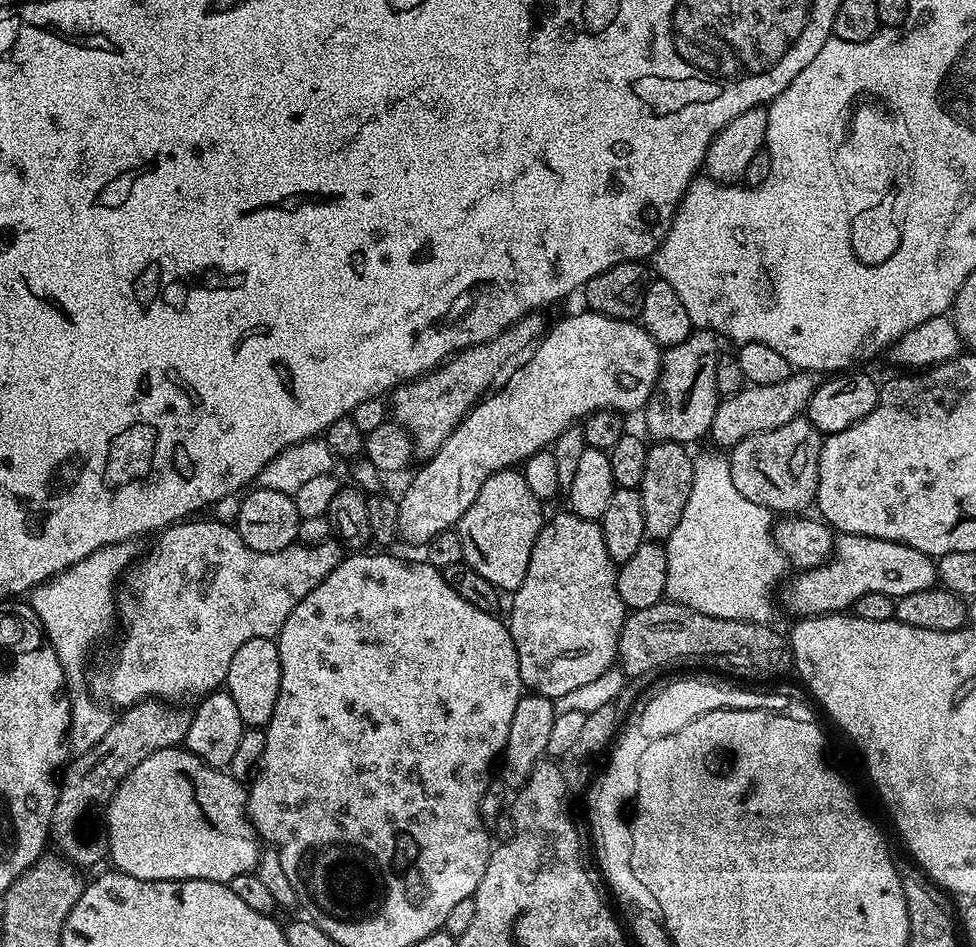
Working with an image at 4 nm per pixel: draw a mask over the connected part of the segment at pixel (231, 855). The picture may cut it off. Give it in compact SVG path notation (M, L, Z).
M184 746L158 750L126 774L106 809L106 835L111 867L143 880L209 880L227 884L238 874L253 871L262 851L248 816L245 785L235 780L231 771L211 768Z

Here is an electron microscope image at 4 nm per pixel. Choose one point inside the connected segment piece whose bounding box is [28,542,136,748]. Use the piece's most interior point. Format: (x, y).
(77, 606)

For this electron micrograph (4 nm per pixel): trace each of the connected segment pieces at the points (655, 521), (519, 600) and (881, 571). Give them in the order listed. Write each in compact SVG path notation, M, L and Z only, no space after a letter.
M662 440L653 443L646 454L646 468L638 487L642 498L642 518L644 519L644 534L649 541L664 542L670 534L674 534L674 526L682 519L682 510L686 510L686 501L690 498L692 485L693 453L685 445L676 444L672 440Z
M571 510L563 511L540 529L534 550L530 550L526 578L522 586L511 593L512 613L506 616L508 633L518 654L521 685L529 693L549 698L559 698L578 690L578 686L587 686L617 663L616 647L626 615L622 598L618 598L617 565L612 563L606 550L599 523L575 516Z
M843 534L835 537L832 559L817 568L797 571L795 575L792 581L789 579L783 585L778 600L796 618L843 613L851 609L855 600L862 598L862 594L886 594L895 598L918 594L918 590L934 588L938 584L936 560L922 550L882 538Z

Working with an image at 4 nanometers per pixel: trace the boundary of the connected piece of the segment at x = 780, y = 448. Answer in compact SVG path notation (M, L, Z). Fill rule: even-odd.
M799 418L786 422L785 425L778 426L777 429L770 429L762 433L755 433L730 448L730 454L732 454L732 456L729 455L727 457L727 462L730 466L730 478L734 478L734 486L738 489L738 494L742 494L742 498L747 498L749 502L758 502L758 506L769 508L769 510L774 514L803 513L805 510L808 510L808 508L811 509L813 507L816 498L816 491L818 490L818 458L820 457L821 443L822 434L806 418Z

